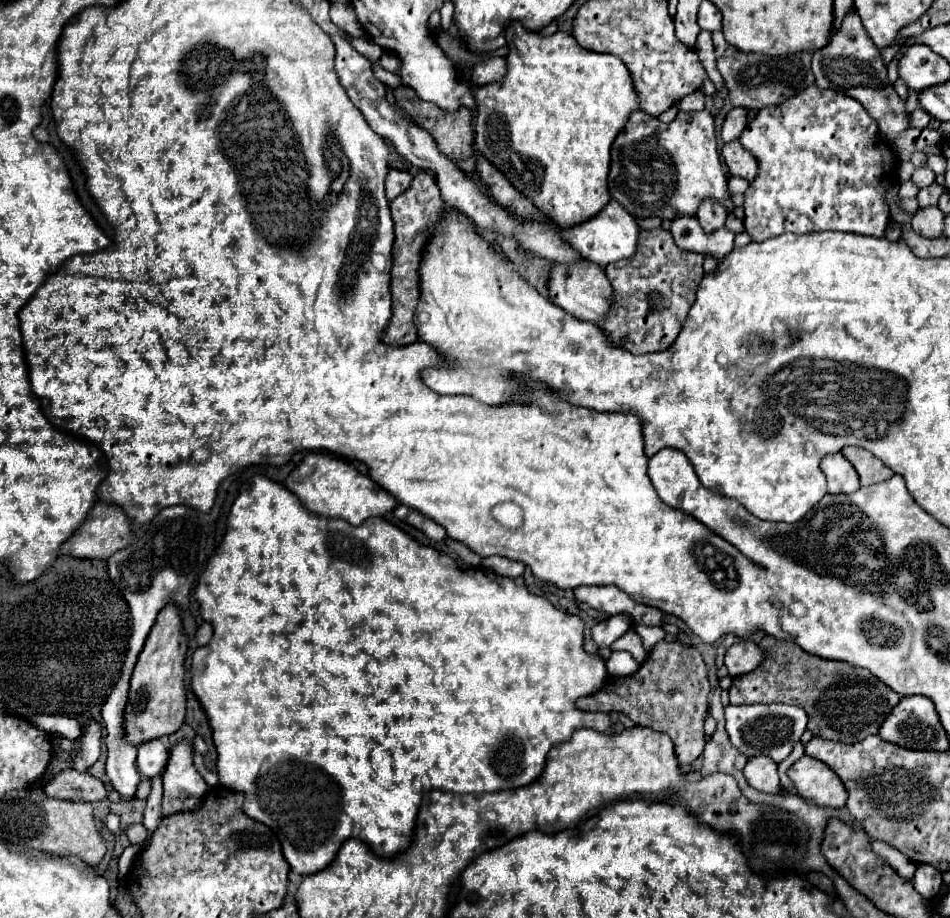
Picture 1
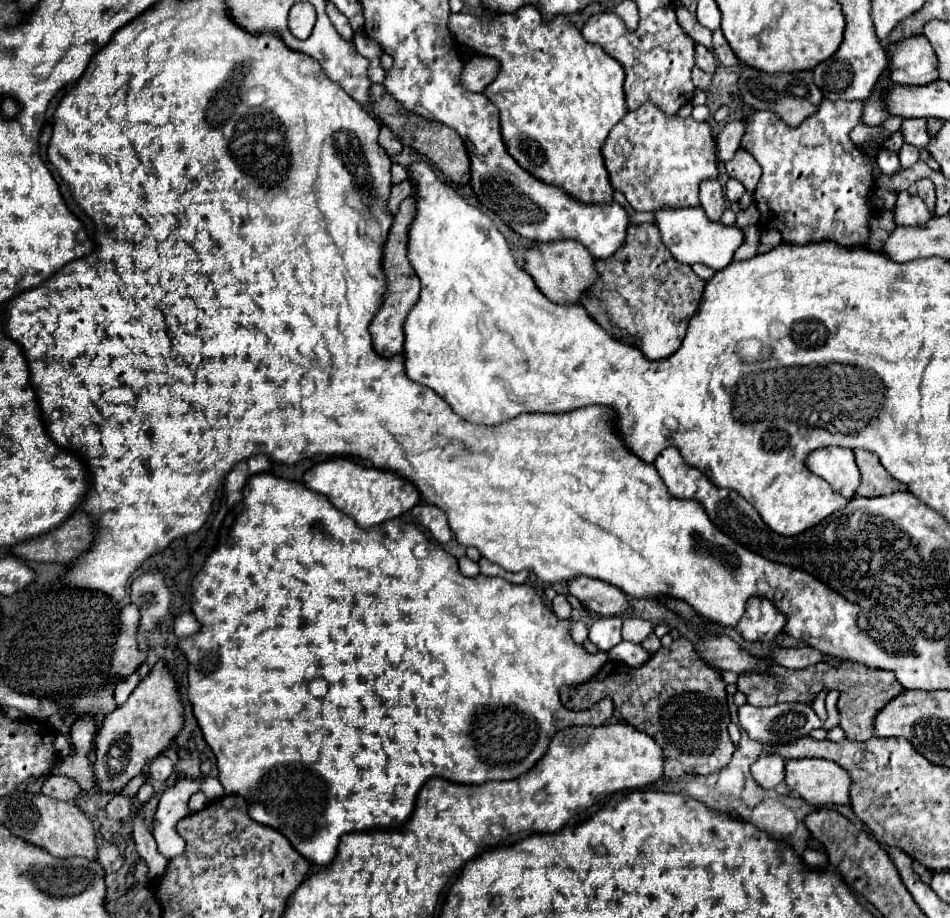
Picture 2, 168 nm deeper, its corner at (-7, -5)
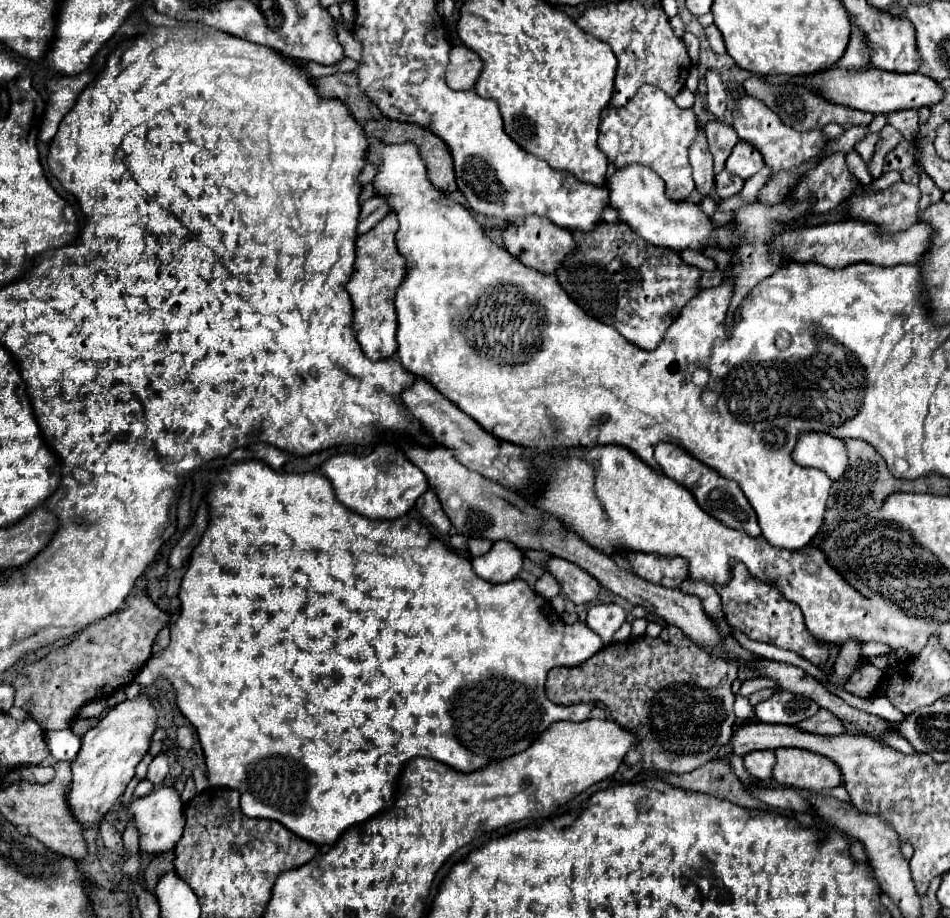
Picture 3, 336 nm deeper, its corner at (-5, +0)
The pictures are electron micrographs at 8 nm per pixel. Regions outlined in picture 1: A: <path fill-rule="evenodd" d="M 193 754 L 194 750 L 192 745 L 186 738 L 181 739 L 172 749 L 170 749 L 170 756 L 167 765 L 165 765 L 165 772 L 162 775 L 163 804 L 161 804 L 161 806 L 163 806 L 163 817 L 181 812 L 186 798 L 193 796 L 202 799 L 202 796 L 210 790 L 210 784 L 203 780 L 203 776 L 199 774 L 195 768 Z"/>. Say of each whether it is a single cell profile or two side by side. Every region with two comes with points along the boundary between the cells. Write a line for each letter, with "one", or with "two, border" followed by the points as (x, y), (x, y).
A: one

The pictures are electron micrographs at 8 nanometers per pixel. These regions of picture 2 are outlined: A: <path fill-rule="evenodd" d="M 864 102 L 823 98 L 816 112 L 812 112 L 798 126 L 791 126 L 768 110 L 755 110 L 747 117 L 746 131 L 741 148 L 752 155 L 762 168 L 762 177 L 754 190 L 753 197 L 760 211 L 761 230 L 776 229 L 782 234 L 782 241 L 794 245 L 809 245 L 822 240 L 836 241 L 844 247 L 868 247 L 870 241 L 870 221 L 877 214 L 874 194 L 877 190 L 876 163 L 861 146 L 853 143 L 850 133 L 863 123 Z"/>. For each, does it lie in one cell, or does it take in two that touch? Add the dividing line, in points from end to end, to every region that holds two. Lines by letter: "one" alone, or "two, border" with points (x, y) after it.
A: one

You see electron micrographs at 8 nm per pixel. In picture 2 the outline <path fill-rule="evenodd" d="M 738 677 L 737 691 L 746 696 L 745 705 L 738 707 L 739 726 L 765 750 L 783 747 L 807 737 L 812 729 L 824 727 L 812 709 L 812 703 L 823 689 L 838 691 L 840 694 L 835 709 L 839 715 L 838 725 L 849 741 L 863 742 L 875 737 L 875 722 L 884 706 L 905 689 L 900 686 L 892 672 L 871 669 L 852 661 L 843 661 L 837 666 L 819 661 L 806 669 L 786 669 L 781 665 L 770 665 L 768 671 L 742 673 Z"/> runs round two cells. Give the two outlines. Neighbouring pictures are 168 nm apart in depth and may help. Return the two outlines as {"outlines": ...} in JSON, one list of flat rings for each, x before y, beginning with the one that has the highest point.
{"outlines":[[[819,661,806,669,786,669,781,665,770,665,768,671,742,673,738,677,737,691,744,693,746,701,754,707,769,707,782,703,801,703,812,706,814,699,823,689,840,694,835,709,839,715,838,725,849,741,863,742,875,737,875,722,884,706,905,689,900,686,892,672,871,669,852,661,843,661,837,666]],[[748,702,738,707,739,726,747,733,749,740,755,741,765,750,769,748,783,747,807,737,812,729,824,727,824,720,819,719,814,713,813,708,807,704,801,703,782,703,771,705,769,707,754,707]]]}

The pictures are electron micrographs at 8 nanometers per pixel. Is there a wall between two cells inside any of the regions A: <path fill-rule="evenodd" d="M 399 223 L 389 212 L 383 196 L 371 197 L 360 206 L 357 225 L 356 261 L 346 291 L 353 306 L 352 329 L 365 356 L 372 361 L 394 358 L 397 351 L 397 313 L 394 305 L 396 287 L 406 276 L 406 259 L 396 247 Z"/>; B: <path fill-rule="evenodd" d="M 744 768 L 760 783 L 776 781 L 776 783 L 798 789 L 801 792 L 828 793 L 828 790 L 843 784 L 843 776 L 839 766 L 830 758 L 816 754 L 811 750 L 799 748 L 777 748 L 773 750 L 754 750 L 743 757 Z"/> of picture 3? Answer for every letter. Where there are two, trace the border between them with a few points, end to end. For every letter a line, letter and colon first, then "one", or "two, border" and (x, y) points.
A: two, border (389, 213), (373, 226), (357, 237)
B: two, border (774, 751), (775, 763), (771, 772), (772, 779)

